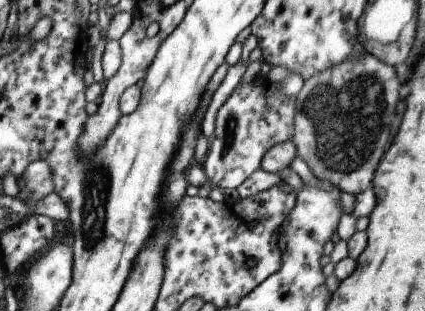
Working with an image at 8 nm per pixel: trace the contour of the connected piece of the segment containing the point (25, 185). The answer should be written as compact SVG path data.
M44 158L31 162L16 183L19 187L17 199L29 208L34 208L50 193L55 192L52 169Z

